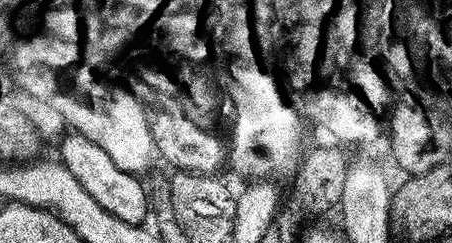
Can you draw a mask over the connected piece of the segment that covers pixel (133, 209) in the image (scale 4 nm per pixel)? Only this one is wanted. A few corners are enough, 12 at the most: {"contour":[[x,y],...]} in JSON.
{"contour":[[83,134],[59,160],[104,211],[140,226],[151,213],[142,178]]}

